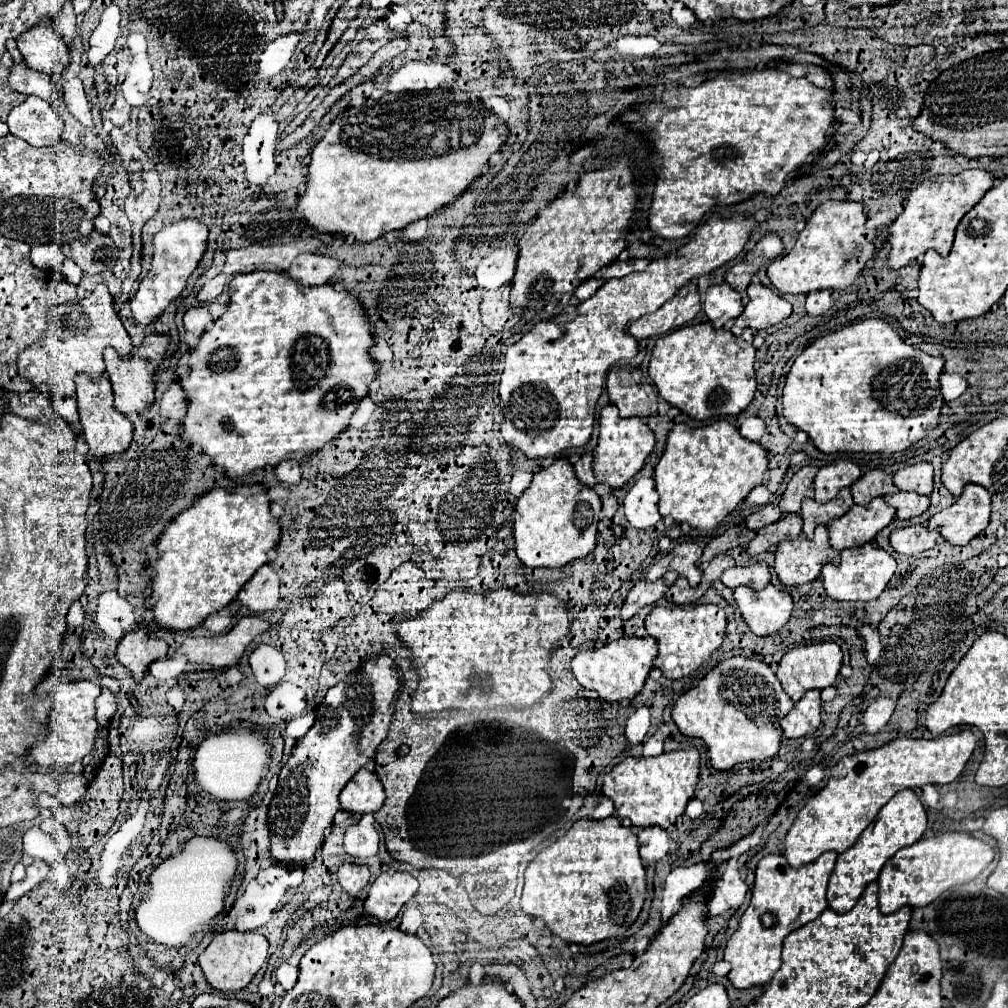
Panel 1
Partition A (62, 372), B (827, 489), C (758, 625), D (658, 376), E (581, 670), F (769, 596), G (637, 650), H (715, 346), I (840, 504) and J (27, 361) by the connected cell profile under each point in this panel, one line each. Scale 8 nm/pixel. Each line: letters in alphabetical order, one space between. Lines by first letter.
A J
B
C F
D H
E G
I

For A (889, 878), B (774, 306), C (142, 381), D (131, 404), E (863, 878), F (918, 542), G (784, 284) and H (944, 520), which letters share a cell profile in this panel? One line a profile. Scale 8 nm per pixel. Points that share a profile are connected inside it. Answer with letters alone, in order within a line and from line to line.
A
B
C D
E
F
G
H

